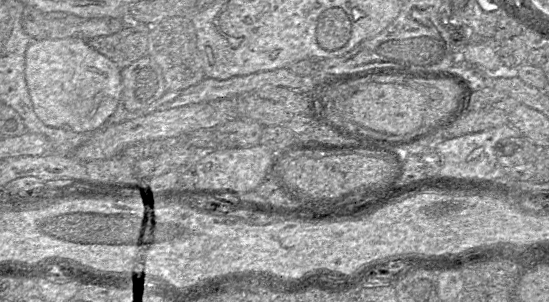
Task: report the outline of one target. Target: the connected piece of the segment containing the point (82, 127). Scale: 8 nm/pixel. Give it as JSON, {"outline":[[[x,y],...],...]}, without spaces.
{"outline":[[[80,36],[32,40],[25,53],[25,80],[35,114],[47,126],[77,133],[99,130],[114,113],[122,95],[120,72],[113,61],[91,48]]]}

